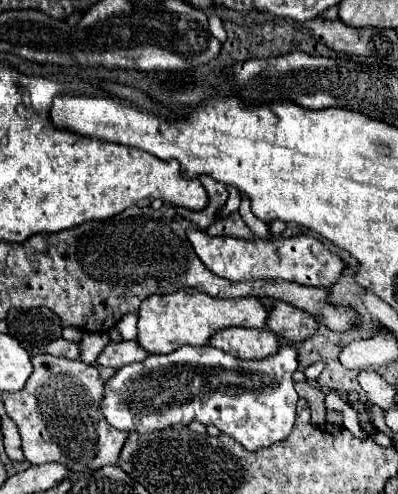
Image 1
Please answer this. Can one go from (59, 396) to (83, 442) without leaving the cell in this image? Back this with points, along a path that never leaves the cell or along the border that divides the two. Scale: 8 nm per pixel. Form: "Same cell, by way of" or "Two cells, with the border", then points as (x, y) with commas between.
Same cell, by way of (69, 420)

